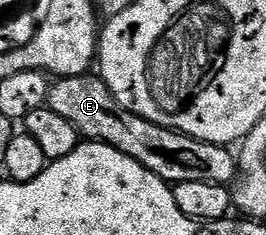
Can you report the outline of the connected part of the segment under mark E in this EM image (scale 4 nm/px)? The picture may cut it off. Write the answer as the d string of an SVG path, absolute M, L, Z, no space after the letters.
M94 73L55 78L47 91L47 106L57 112L57 116L69 120L80 139L104 142L117 148L117 152L125 152L125 156L137 160L137 164L156 174L162 182L174 184L201 180L201 184L230 187L238 175L239 163L228 147L178 134L175 130L158 126L129 112L129 108L122 106L102 78Z

